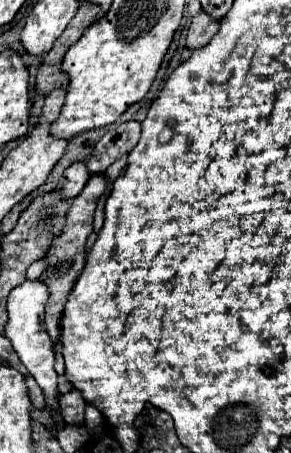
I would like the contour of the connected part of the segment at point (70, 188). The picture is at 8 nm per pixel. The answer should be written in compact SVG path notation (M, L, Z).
M75 162L75 164L71 164L71 166L65 170L65 174L63 174L63 184L61 184L61 190L59 190L61 196L63 196L65 200L75 198L75 196L85 188L87 180L89 180L89 172L87 172L87 168L85 168L85 162Z

